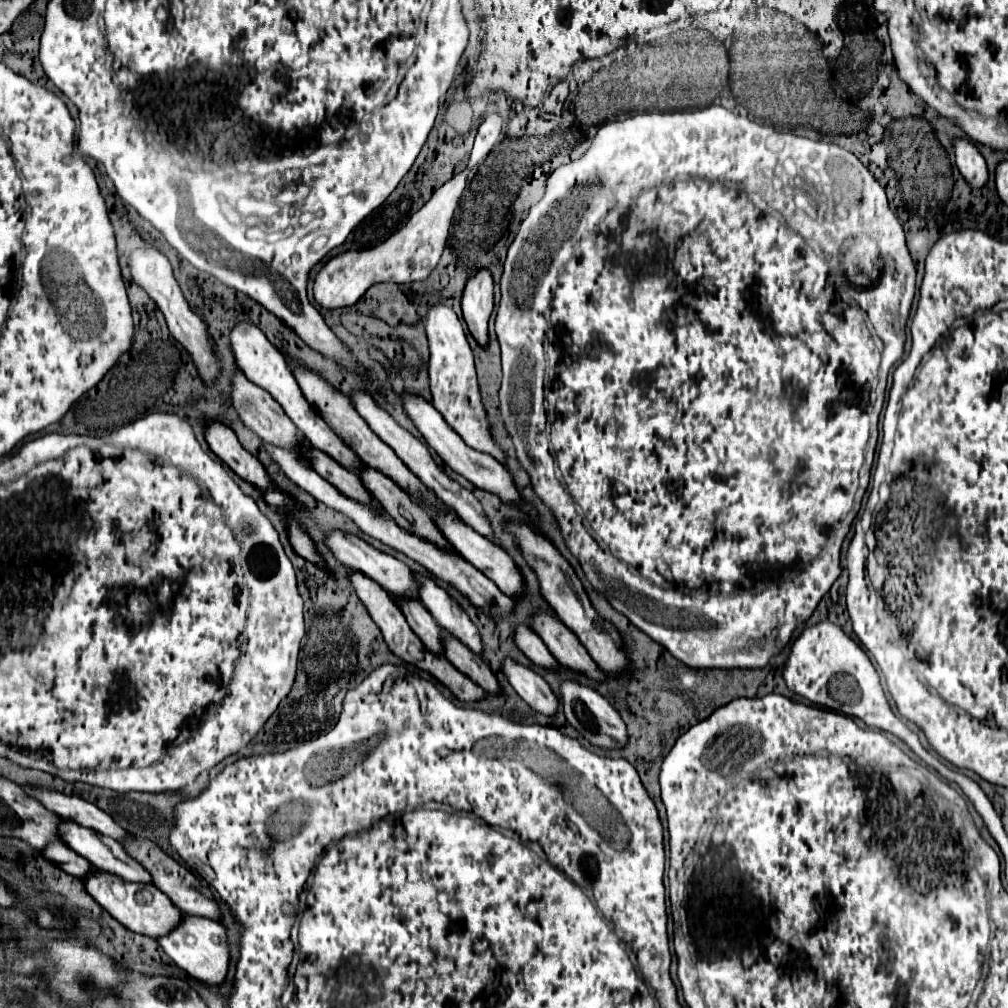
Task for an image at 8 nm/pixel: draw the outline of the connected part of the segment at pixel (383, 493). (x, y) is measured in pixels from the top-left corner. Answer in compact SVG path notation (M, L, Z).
M365 468L365 472L361 474L361 480L365 488L371 492L371 496L375 496L375 500L385 508L385 512L397 522L397 526L411 532L413 536L419 536L435 544L445 552L453 552L453 546L445 540L437 524L433 524L431 516L423 512L423 508L417 506L411 500L411 496L403 492L391 478L387 478L377 470Z

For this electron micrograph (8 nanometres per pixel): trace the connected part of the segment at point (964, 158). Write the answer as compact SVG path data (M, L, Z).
M955 140L955 160L957 168L971 188L983 188L989 180L987 164L979 154L977 146L969 140Z

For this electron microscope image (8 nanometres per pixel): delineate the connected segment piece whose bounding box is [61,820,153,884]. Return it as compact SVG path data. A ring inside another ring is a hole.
M63 820L61 836L69 848L87 858L95 868L103 872L113 872L127 882L153 882L149 870L143 868L133 856L129 856L121 844L109 840L107 836L101 836L99 832L93 832L89 828L81 828L71 820Z

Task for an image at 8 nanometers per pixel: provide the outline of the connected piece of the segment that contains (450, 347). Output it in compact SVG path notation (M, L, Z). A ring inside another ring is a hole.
M443 304L433 306L425 322L425 332L429 338L429 350L431 350L431 358L429 358L431 404L439 410L445 422L463 438L467 446L471 446L473 450L491 454L501 464L507 464L507 454L501 450L497 442L493 442L487 412L481 402L481 392L479 392L475 364L473 364L473 352L469 348L469 342L465 338L465 332L457 314Z

